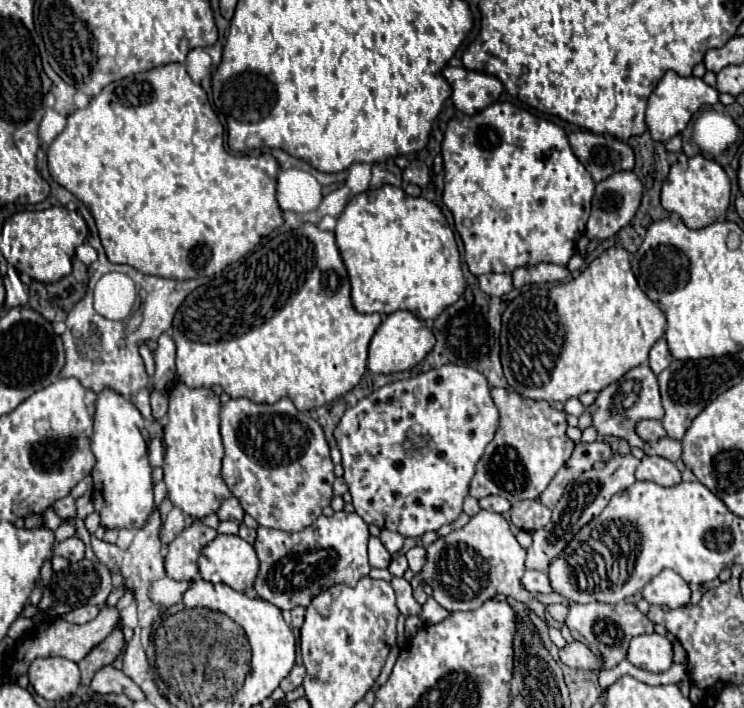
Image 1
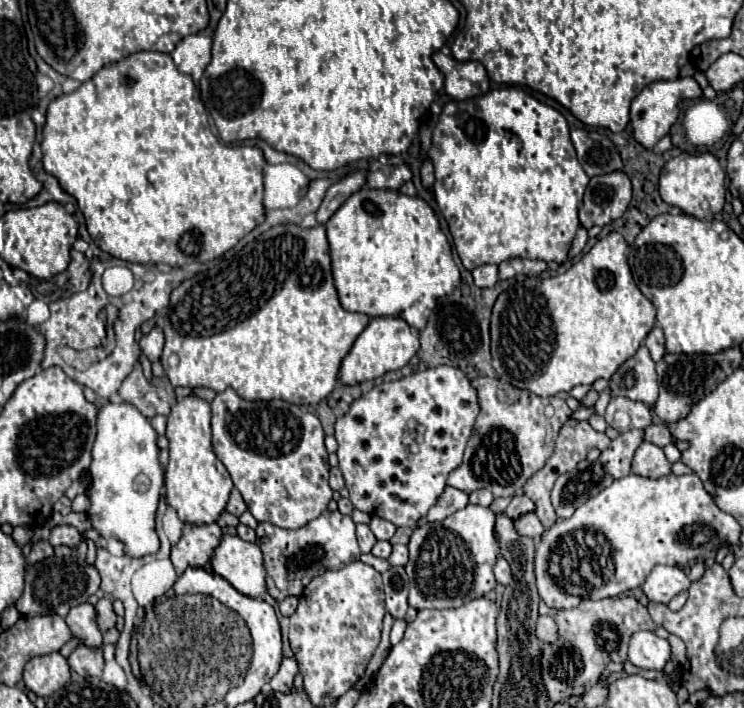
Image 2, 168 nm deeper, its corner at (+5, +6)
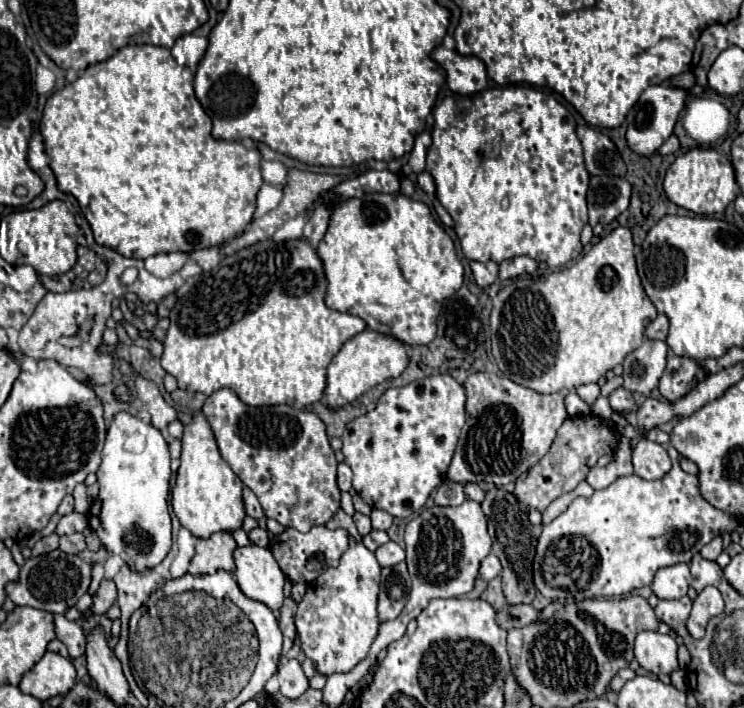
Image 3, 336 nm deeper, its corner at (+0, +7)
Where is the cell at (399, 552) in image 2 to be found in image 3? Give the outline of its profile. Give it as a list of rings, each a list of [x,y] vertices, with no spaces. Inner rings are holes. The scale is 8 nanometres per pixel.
[[[387,542],[375,550],[375,558],[381,566],[391,566],[391,564],[399,564],[399,560],[405,560],[405,552],[399,544]]]

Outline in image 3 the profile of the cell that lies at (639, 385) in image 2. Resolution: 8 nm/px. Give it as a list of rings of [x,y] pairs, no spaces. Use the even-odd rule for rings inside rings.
[[[645,340],[637,350],[627,354],[623,362],[623,378],[625,378],[625,388],[631,392],[641,392],[649,394],[653,388],[659,384],[659,376],[663,374],[667,364],[667,344],[663,340]]]

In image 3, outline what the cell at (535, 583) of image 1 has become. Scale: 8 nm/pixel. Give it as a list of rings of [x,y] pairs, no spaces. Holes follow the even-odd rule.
[[[489,554],[489,556],[481,562],[481,566],[479,566],[479,576],[481,576],[483,580],[493,580],[493,578],[499,576],[499,574],[501,574],[499,558],[497,558],[495,554]]]

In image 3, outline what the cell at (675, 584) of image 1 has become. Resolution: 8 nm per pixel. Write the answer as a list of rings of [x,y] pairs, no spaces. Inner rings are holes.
[[[675,564],[675,566],[661,568],[655,574],[651,588],[657,594],[657,598],[677,600],[677,598],[683,598],[687,594],[689,584],[691,584],[689,566],[687,564]]]

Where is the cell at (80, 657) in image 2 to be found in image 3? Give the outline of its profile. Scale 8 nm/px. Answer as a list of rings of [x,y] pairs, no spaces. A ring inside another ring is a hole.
[[[53,614],[53,622],[55,622],[55,636],[67,646],[69,656],[79,658],[81,654],[85,654],[85,634],[81,630],[81,624],[69,622],[65,616],[59,614]]]

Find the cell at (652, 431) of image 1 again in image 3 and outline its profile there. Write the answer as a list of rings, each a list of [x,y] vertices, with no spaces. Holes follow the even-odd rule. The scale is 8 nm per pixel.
[[[617,388],[609,394],[609,402],[613,406],[615,412],[623,412],[623,410],[631,410],[631,408],[637,408],[635,400],[633,400],[633,394],[625,388]]]

